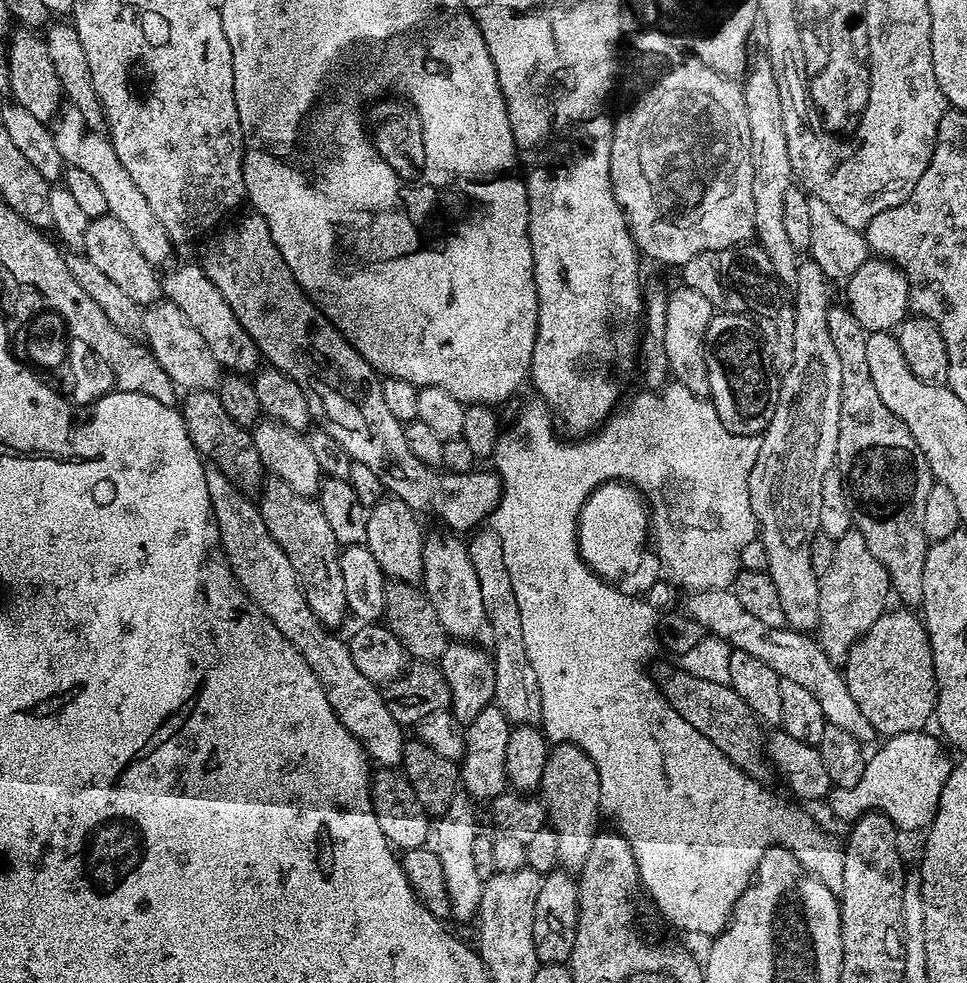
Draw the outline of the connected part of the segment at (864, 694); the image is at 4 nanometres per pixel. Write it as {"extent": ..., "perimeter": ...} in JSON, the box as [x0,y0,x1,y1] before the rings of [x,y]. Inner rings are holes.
{"extent":[842,606,936,738],"perimeter":[[[904,606],[897,607],[897,609],[897,612],[892,612],[893,610],[885,611],[884,615],[878,618],[878,622],[874,622],[874,626],[870,626],[870,630],[866,630],[864,637],[848,651],[847,656],[842,661],[844,681],[846,686],[850,686],[850,694],[854,697],[854,702],[858,702],[858,707],[862,709],[862,714],[866,714],[866,718],[870,718],[870,726],[874,726],[877,733],[884,738],[902,734],[906,731],[927,729],[929,727],[927,724],[930,724],[936,710],[936,675],[934,674],[934,658],[928,641],[928,631],[924,629],[923,619],[917,613],[916,616],[912,613],[915,611],[909,610]]]}

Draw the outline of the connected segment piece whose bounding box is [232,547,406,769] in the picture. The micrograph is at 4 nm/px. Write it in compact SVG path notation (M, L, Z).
M280 547L276 552L232 552L232 560L236 560L236 568L240 568L240 576L244 576L241 588L246 584L248 584L248 588L252 588L252 593L247 595L249 601L255 604L257 611L264 613L275 624L279 633L294 646L296 652L302 654L305 668L310 669L312 675L318 678L320 690L326 694L328 707L334 710L337 724L342 725L344 730L363 746L364 753L367 754L373 765L395 769L403 758L406 741L405 729L390 714L390 710L386 710L383 691L377 685L372 684L370 678L362 678L358 666L354 666L354 658L351 657L349 645L344 640L336 638L335 633L329 632L316 619L305 596L303 596L297 576L295 576L292 564L286 558L286 554Z

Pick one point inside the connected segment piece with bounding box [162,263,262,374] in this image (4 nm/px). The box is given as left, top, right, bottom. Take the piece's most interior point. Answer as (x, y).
(187, 286)

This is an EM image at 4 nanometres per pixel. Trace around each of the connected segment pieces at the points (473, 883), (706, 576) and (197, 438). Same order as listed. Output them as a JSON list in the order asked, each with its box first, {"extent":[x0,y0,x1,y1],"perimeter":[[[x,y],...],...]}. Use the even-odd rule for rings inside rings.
[{"extent":[430,794,484,920],"perimeter":[[[457,794],[446,807],[446,812],[435,817],[430,840],[442,864],[442,875],[446,878],[446,890],[450,894],[452,916],[468,920],[480,911],[480,899],[484,880],[476,865],[476,808],[471,796]],[[436,843],[436,844],[435,844]]]},{"extent":[490,382,844,938],"perimeter":[[[673,382],[665,383],[662,391],[659,394],[655,394],[650,390],[643,390],[628,405],[625,403],[623,407],[619,410],[613,411],[612,415],[600,425],[598,431],[595,434],[589,435],[587,438],[576,438],[564,440],[559,440],[556,437],[557,429],[554,427],[553,421],[549,419],[546,415],[545,409],[541,407],[539,403],[532,404],[529,408],[524,408],[520,412],[520,421],[517,422],[513,428],[505,427],[500,433],[498,442],[496,443],[496,451],[492,453],[490,460],[491,463],[496,463],[495,475],[498,477],[500,485],[500,501],[498,506],[492,511],[490,517],[490,528],[491,531],[498,534],[498,538],[502,542],[502,554],[506,557],[506,570],[510,570],[510,586],[514,586],[514,598],[518,598],[518,610],[522,614],[522,638],[526,642],[526,655],[530,658],[530,663],[534,666],[535,677],[538,678],[538,690],[541,691],[541,716],[539,723],[542,725],[542,731],[545,736],[548,737],[549,741],[553,745],[557,744],[573,744],[578,746],[585,754],[590,758],[590,762],[594,764],[598,770],[598,778],[600,779],[600,806],[605,817],[608,816],[613,820],[615,831],[619,832],[620,835],[624,836],[626,842],[630,846],[630,850],[634,854],[634,858],[638,862],[638,874],[640,875],[640,883],[642,885],[643,891],[648,891],[650,895],[656,899],[656,908],[673,924],[676,928],[685,928],[688,932],[697,932],[700,936],[708,936],[707,938],[715,938],[720,935],[728,926],[728,921],[732,918],[732,910],[735,908],[738,898],[742,898],[744,891],[748,889],[750,881],[755,877],[759,866],[760,860],[764,857],[764,853],[768,851],[769,848],[785,848],[786,851],[794,857],[795,860],[799,862],[806,872],[811,876],[816,876],[817,879],[821,881],[826,887],[836,890],[839,889],[840,883],[842,882],[842,870],[844,869],[844,849],[839,843],[835,844],[806,813],[803,812],[800,807],[795,803],[787,804],[780,796],[775,796],[774,793],[768,792],[769,790],[765,785],[758,783],[754,778],[750,778],[742,770],[738,770],[738,766],[734,766],[730,762],[730,758],[726,758],[726,754],[722,754],[722,750],[718,750],[718,746],[714,746],[714,742],[710,742],[710,738],[706,738],[702,734],[698,734],[698,730],[694,730],[694,726],[690,726],[690,722],[686,722],[686,718],[682,718],[678,714],[678,710],[674,710],[670,706],[670,702],[665,696],[660,692],[659,688],[656,687],[656,681],[652,679],[651,675],[646,671],[646,669],[657,659],[656,652],[658,653],[658,641],[656,638],[656,626],[658,623],[658,612],[655,612],[647,603],[647,599],[638,596],[623,596],[622,598],[616,597],[614,594],[606,594],[602,590],[602,585],[596,579],[593,579],[593,573],[589,568],[585,568],[584,564],[579,563],[577,559],[577,542],[575,541],[574,534],[577,530],[577,521],[581,514],[583,514],[583,506],[580,504],[581,498],[587,498],[589,494],[594,492],[594,486],[596,480],[606,480],[606,478],[615,478],[615,476],[624,476],[628,480],[636,480],[636,484],[640,484],[640,488],[644,488],[644,492],[648,492],[648,496],[652,496],[652,504],[655,507],[656,523],[660,524],[662,527],[659,529],[659,541],[660,548],[662,550],[662,555],[665,563],[668,564],[670,571],[672,571],[673,579],[671,583],[680,588],[688,588],[689,593],[701,592],[702,590],[710,590],[711,588],[728,588],[732,583],[732,579],[736,577],[737,572],[741,571],[740,566],[740,555],[742,554],[742,546],[746,546],[746,542],[757,539],[758,529],[756,527],[756,519],[754,514],[750,510],[750,490],[748,489],[748,483],[750,482],[750,470],[754,470],[754,458],[758,458],[758,450],[760,449],[760,442],[757,437],[754,436],[735,436],[730,434],[730,430],[726,430],[726,426],[722,426],[722,422],[718,418],[718,414],[714,410],[711,399],[705,398],[703,395],[695,396],[690,389],[684,384],[672,384]]]},{"extent":[178,391,266,492],"perimeter":[[[189,391],[184,397],[184,405],[182,400],[178,412],[184,421],[184,434],[190,438],[193,449],[199,452],[211,467],[226,474],[229,482],[241,492],[256,492],[266,480],[266,469],[252,441],[252,432],[234,422],[230,414],[226,414],[226,409],[215,391]]]}]

